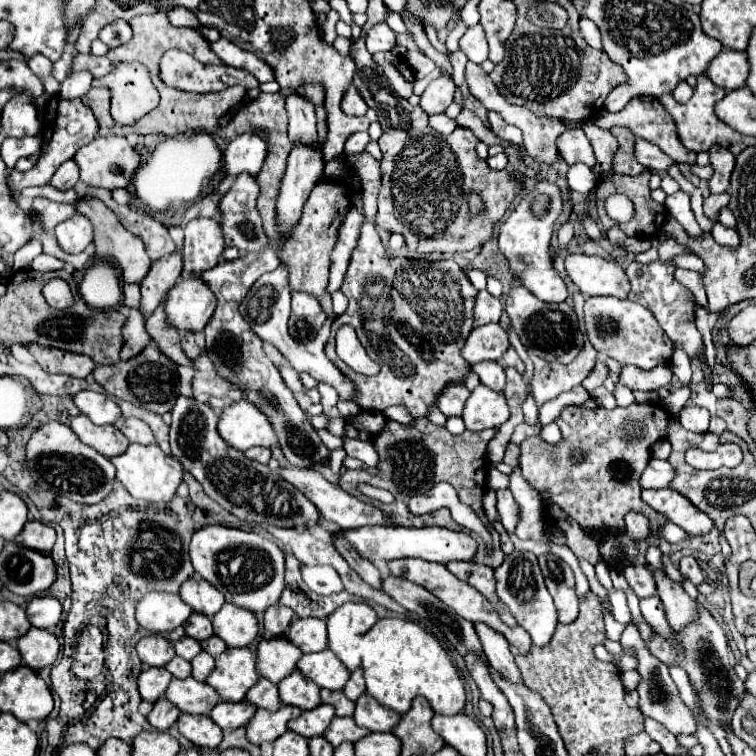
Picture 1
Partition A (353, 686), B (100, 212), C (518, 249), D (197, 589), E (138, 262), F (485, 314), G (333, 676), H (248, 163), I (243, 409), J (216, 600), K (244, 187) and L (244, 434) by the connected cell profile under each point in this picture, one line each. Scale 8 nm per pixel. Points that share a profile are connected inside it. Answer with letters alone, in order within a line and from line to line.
A
B E
C
D J
F
G
H
I L
K

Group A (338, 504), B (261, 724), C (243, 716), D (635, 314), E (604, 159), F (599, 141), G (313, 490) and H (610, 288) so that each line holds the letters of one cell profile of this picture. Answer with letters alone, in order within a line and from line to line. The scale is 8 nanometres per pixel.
A G
B
C
D
E F
H

